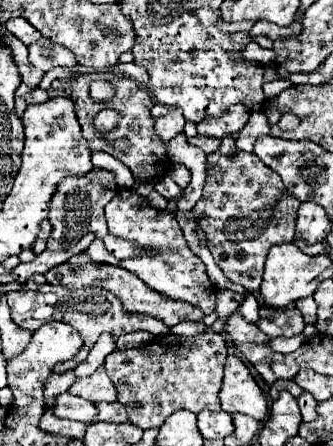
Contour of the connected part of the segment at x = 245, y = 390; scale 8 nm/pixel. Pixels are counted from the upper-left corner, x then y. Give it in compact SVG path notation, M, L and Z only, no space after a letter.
M227 355L223 387L219 391L221 409L227 413L243 413L257 421L263 421L269 413L267 399L249 369L237 355Z

